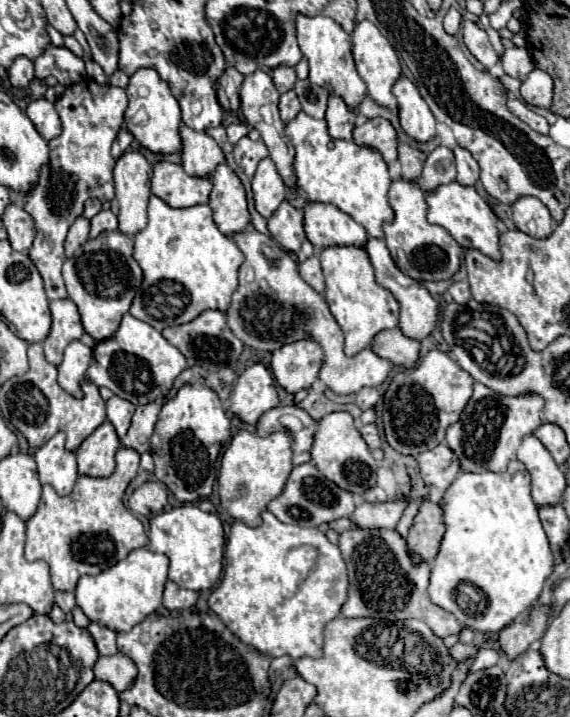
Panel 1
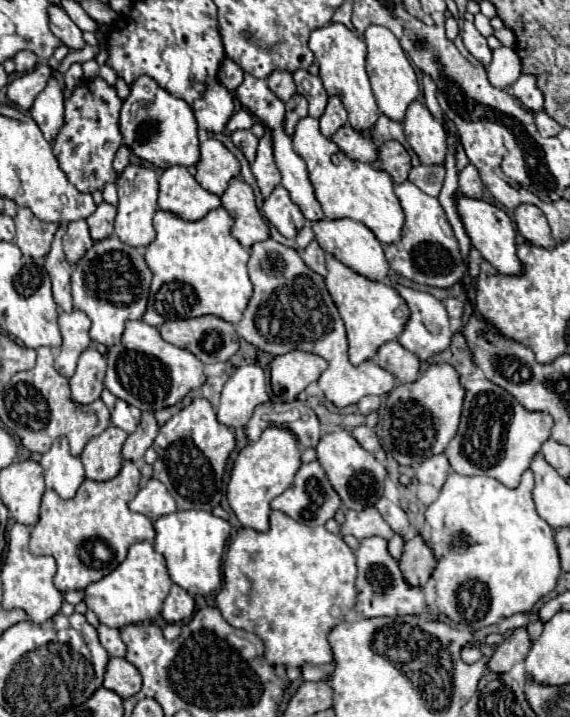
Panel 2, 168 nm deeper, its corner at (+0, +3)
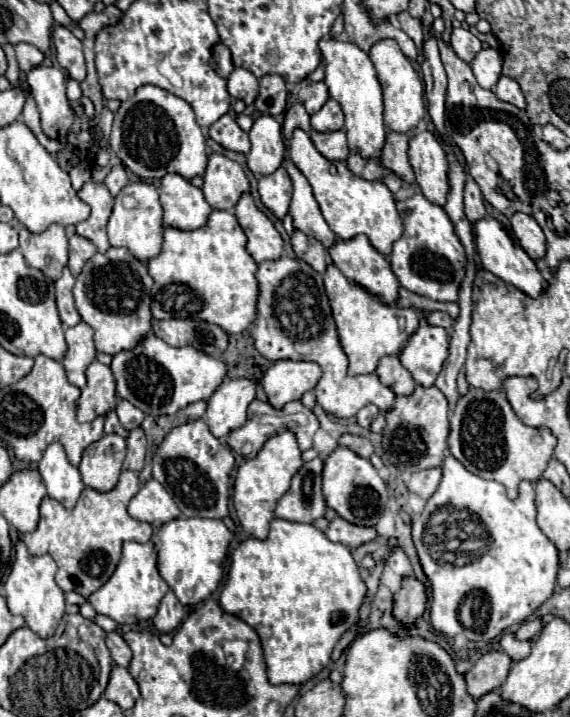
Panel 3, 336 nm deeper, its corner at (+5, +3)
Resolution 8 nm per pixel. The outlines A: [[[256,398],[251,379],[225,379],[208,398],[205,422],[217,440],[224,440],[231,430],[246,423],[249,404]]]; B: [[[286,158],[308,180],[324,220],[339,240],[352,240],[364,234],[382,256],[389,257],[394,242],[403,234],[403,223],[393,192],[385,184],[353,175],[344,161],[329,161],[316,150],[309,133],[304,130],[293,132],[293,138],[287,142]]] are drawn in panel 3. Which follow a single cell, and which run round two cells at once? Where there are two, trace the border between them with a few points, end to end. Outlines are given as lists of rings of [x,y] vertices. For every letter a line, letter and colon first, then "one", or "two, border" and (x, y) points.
A: one
B: one

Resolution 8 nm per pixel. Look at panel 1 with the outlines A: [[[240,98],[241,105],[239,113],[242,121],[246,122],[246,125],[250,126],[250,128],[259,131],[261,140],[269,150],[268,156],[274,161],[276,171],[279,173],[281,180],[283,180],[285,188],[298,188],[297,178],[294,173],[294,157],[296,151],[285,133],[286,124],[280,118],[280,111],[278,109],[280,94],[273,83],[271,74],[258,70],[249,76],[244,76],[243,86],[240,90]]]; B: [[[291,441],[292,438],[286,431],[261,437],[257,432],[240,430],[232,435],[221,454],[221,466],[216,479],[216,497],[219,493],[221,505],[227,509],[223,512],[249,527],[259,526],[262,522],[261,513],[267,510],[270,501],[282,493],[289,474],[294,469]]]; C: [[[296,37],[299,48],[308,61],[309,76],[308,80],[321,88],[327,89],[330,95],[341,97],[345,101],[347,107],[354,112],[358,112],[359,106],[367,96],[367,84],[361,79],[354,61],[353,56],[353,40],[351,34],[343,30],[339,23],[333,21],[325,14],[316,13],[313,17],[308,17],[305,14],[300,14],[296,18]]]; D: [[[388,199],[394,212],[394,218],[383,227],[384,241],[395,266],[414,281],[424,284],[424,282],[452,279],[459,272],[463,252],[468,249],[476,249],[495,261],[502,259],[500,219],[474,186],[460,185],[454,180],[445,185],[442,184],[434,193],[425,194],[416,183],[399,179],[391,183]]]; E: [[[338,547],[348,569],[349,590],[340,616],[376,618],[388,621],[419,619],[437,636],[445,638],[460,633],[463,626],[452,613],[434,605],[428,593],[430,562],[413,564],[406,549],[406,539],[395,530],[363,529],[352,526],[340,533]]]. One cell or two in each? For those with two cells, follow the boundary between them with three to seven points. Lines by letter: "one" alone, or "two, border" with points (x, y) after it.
A: one
B: one
C: one
D: two, border (426, 194), (426, 218), (432, 223), (440, 224), (465, 250)
E: one

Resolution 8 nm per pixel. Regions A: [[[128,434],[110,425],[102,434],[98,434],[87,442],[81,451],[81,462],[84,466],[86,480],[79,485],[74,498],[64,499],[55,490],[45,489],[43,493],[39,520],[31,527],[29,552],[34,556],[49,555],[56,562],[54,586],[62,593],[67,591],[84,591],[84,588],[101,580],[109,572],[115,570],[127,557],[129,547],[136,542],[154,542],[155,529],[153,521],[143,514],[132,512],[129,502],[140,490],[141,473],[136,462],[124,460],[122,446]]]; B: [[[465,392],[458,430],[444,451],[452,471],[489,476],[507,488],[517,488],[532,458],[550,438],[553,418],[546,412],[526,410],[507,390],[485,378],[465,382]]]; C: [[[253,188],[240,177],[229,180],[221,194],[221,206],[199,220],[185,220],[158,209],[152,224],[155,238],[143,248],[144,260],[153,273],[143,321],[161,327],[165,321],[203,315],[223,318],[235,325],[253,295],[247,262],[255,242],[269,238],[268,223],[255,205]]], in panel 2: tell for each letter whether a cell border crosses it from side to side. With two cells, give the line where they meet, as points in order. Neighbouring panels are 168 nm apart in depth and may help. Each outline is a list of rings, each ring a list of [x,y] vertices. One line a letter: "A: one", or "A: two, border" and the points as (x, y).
A: two, border (124, 460), (119, 471), (109, 479), (103, 481), (86, 479)
B: one
C: two, border (222, 205), (232, 220), (230, 233), (249, 249)

